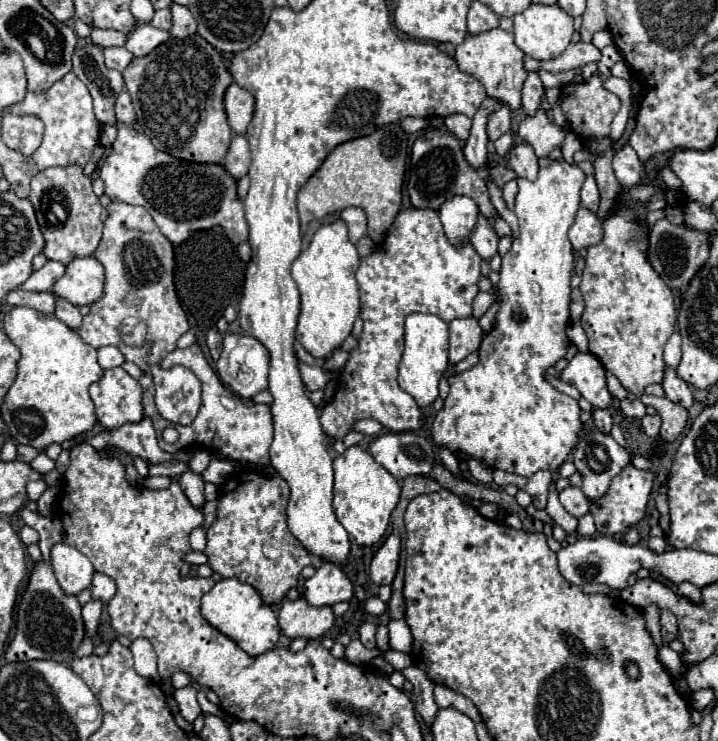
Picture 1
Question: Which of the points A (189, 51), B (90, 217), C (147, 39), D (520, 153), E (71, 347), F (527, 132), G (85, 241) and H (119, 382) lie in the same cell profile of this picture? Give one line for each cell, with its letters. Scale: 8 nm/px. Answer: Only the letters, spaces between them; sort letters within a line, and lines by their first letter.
A
B G
C
D
E
F
H

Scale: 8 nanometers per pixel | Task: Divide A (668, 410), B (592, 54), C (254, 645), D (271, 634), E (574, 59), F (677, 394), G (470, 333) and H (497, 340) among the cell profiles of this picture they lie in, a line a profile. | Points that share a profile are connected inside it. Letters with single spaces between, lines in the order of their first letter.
A
B E
C D
F
G
H

